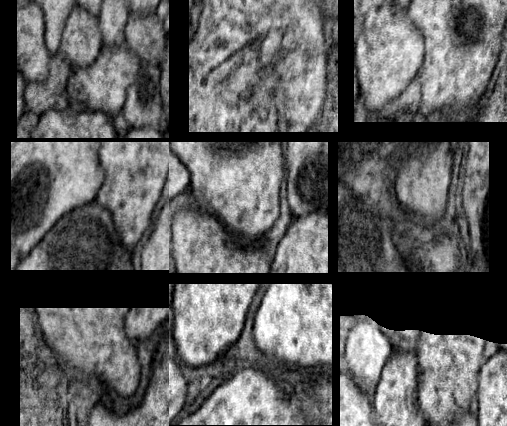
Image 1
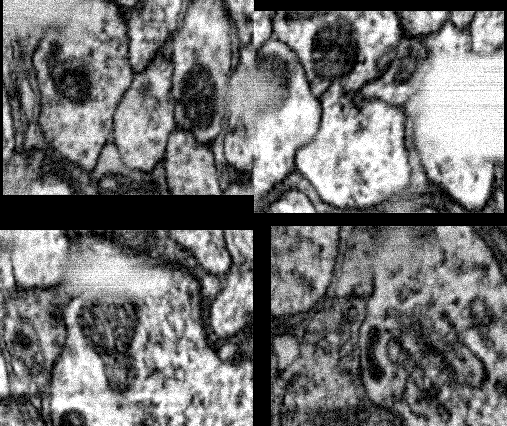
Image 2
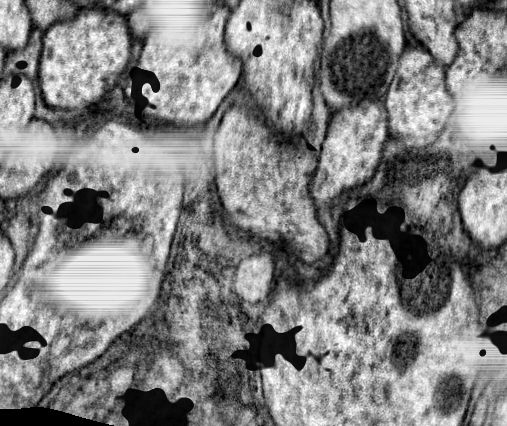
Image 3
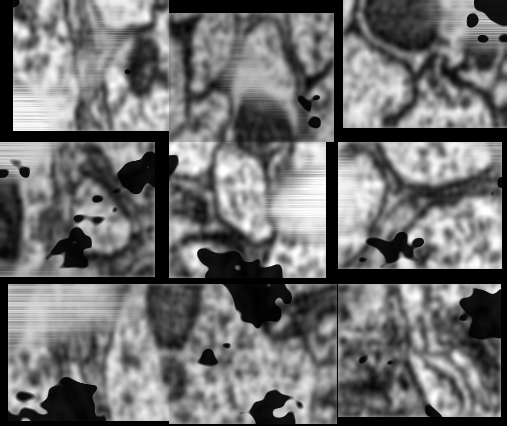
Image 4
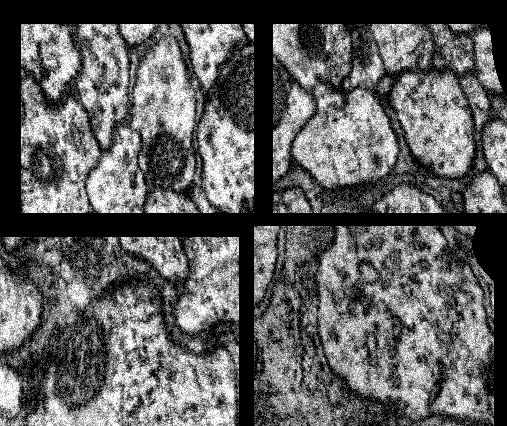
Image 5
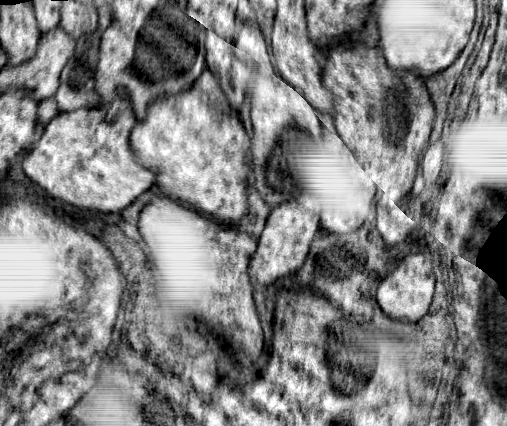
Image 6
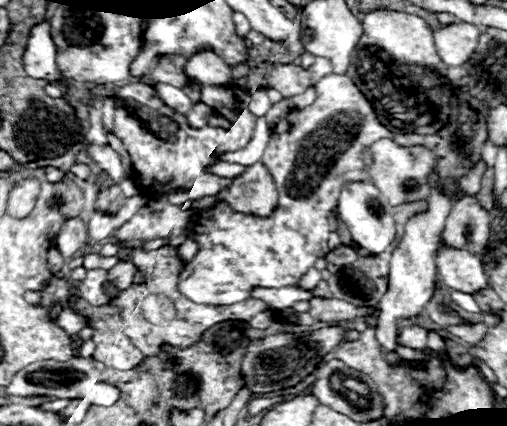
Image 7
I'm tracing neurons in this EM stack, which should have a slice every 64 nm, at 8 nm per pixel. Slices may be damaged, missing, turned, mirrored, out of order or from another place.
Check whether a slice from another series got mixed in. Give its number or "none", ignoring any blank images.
7

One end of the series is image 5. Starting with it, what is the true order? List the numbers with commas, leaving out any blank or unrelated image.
5, 1, 2, 3, 6, 4

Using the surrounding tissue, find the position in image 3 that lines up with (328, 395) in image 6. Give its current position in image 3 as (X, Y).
(396, 310)

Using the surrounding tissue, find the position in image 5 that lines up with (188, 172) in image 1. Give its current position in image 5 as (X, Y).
(293, 140)

